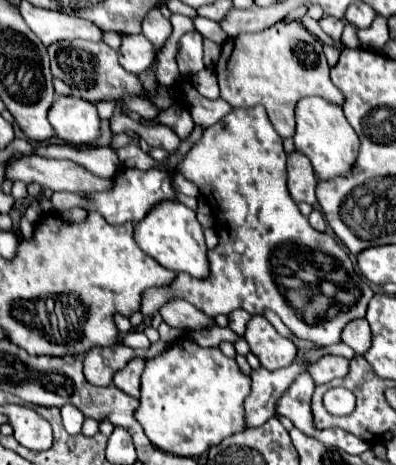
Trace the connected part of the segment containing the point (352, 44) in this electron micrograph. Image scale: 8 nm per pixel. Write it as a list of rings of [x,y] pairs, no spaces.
[[[346,24],[340,42],[342,42],[344,46],[348,46],[348,48],[356,48],[356,46],[358,46],[358,36],[356,36],[356,32],[358,32],[358,28],[354,28],[354,24]]]

